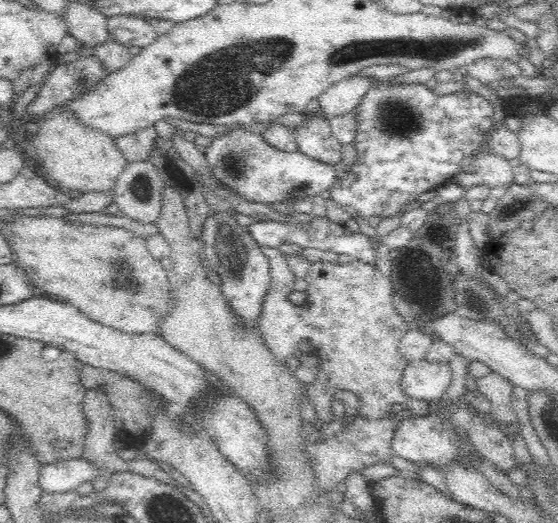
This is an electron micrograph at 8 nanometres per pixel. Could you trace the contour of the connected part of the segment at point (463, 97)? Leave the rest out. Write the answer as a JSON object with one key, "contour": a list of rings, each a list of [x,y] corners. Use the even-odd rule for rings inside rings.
{"contour":[[[377,81],[355,108],[358,131],[355,135],[355,161],[347,165],[343,177],[331,184],[331,199],[352,217],[369,220],[371,217],[399,218],[409,212],[411,203],[441,184],[452,181],[453,176],[463,172],[471,164],[473,156],[484,149],[490,134],[489,120],[493,118],[493,107],[477,93],[457,91],[448,95],[437,95],[425,85],[385,85]]]}

